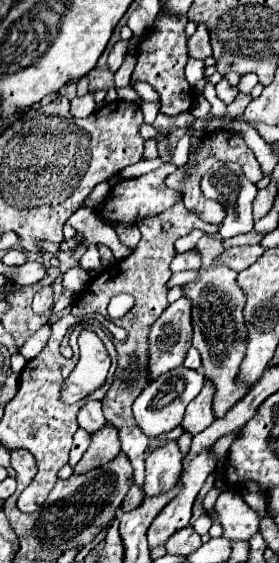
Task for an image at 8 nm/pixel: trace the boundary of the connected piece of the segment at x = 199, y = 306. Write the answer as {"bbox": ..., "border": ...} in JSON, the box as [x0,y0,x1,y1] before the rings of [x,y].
{"bbox":[188,235,248,417],"border":[[[204,235],[196,249],[202,253],[202,277],[198,283],[188,285],[188,297],[192,299],[192,325],[194,325],[194,339],[192,345],[200,351],[202,355],[202,365],[204,365],[204,375],[214,381],[216,385],[216,395],[214,395],[214,415],[222,417],[238,399],[248,393],[246,387],[236,385],[236,375],[240,361],[246,353],[246,325],[242,317],[242,307],[244,307],[244,295],[236,283],[236,271],[220,265],[212,267],[214,257],[218,257],[224,247],[222,241],[216,237]]]}

